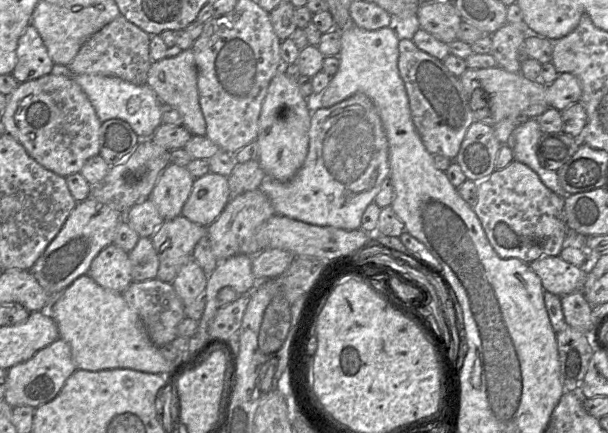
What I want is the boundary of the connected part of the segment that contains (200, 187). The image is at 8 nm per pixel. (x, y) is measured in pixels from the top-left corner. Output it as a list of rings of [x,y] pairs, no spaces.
[[[208,172],[194,180],[181,215],[191,222],[208,227],[230,200],[228,177]]]

